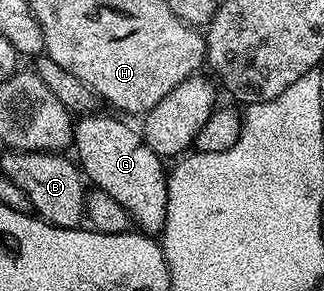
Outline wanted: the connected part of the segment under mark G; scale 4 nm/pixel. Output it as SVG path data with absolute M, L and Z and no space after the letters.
M82 115L75 124L72 147L77 148L76 159L86 181L95 186L96 191L111 194L119 206L129 211L142 233L164 233L169 181L167 168L161 165L164 164L162 157L145 144L137 128L128 128L121 120L108 120L97 115Z

